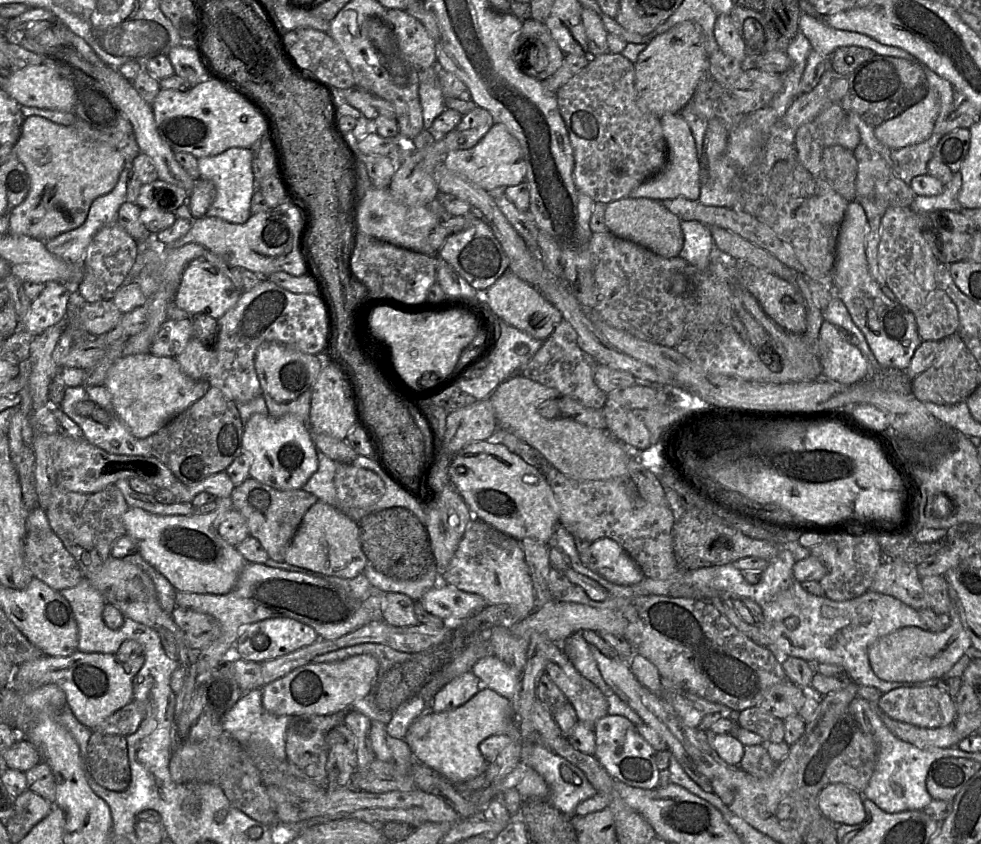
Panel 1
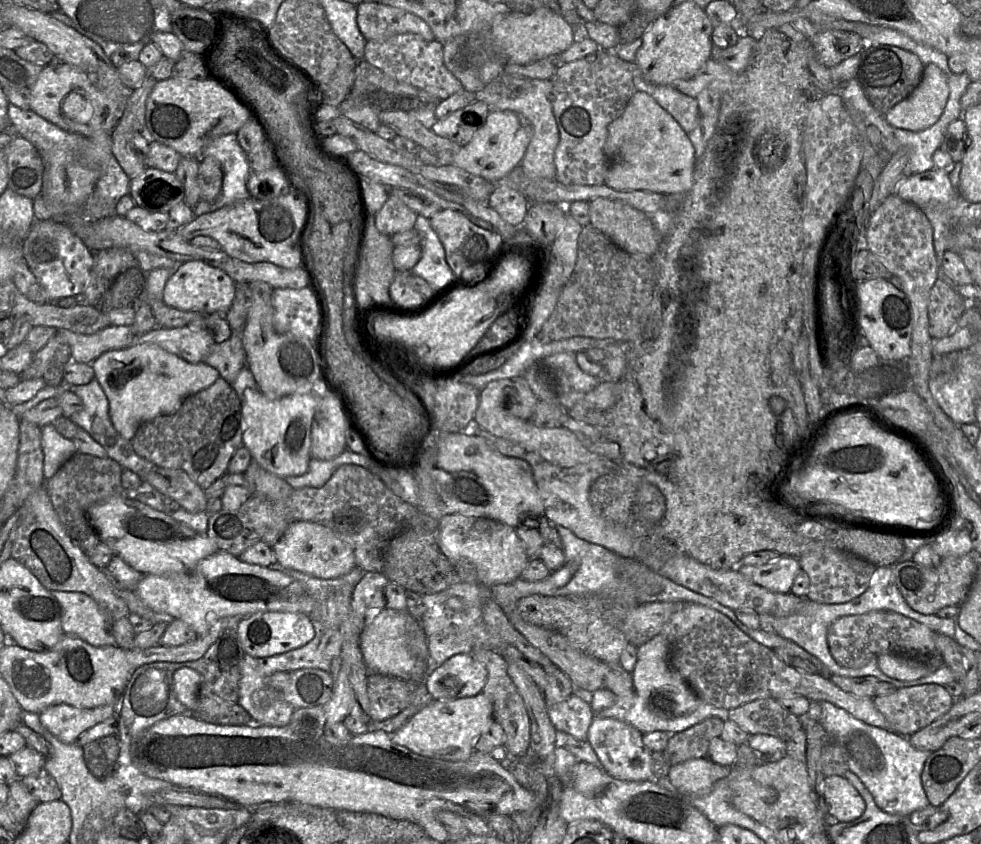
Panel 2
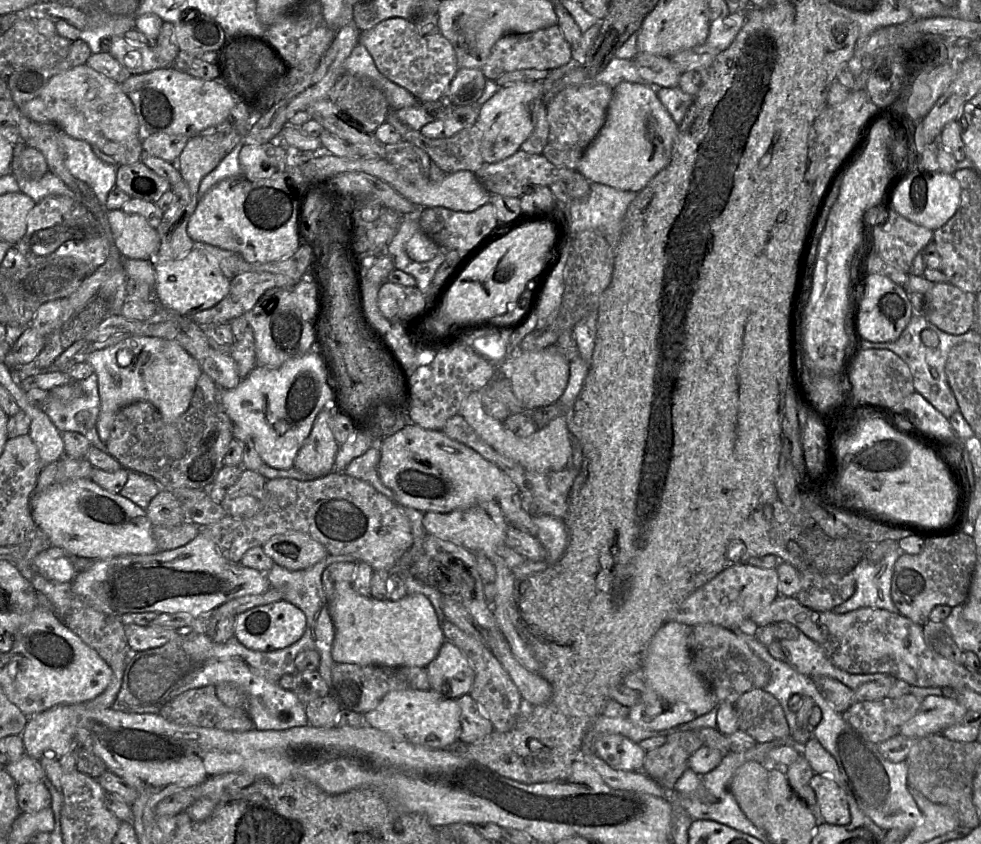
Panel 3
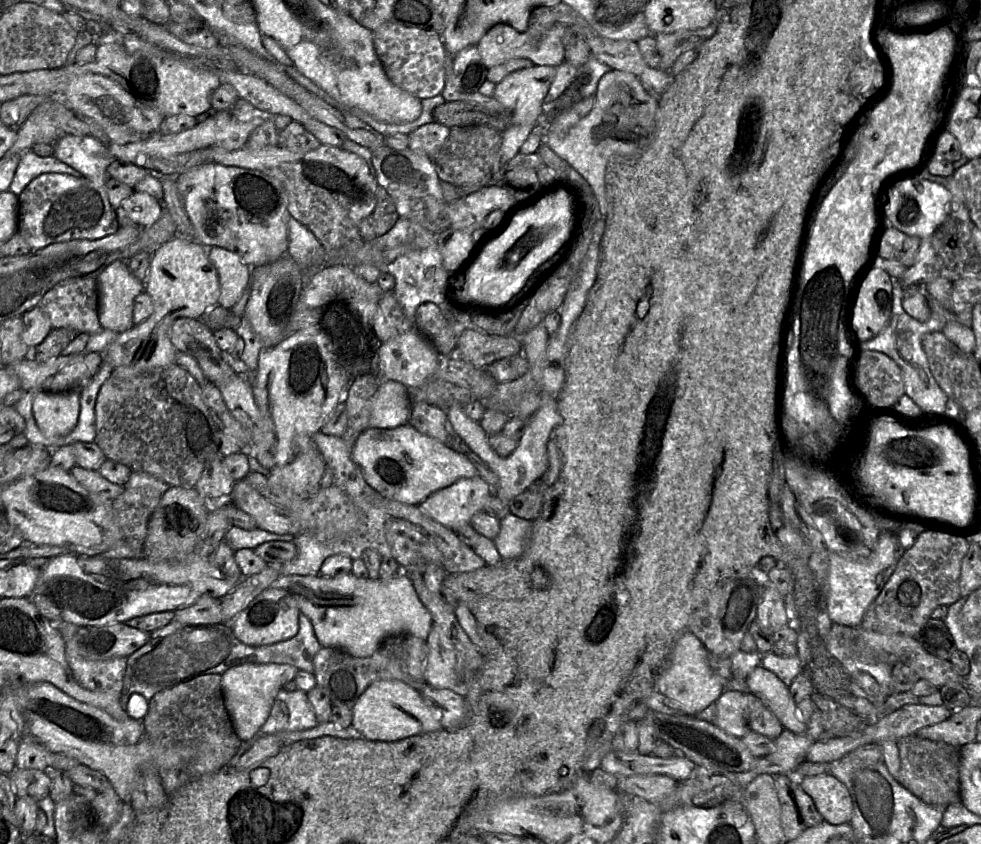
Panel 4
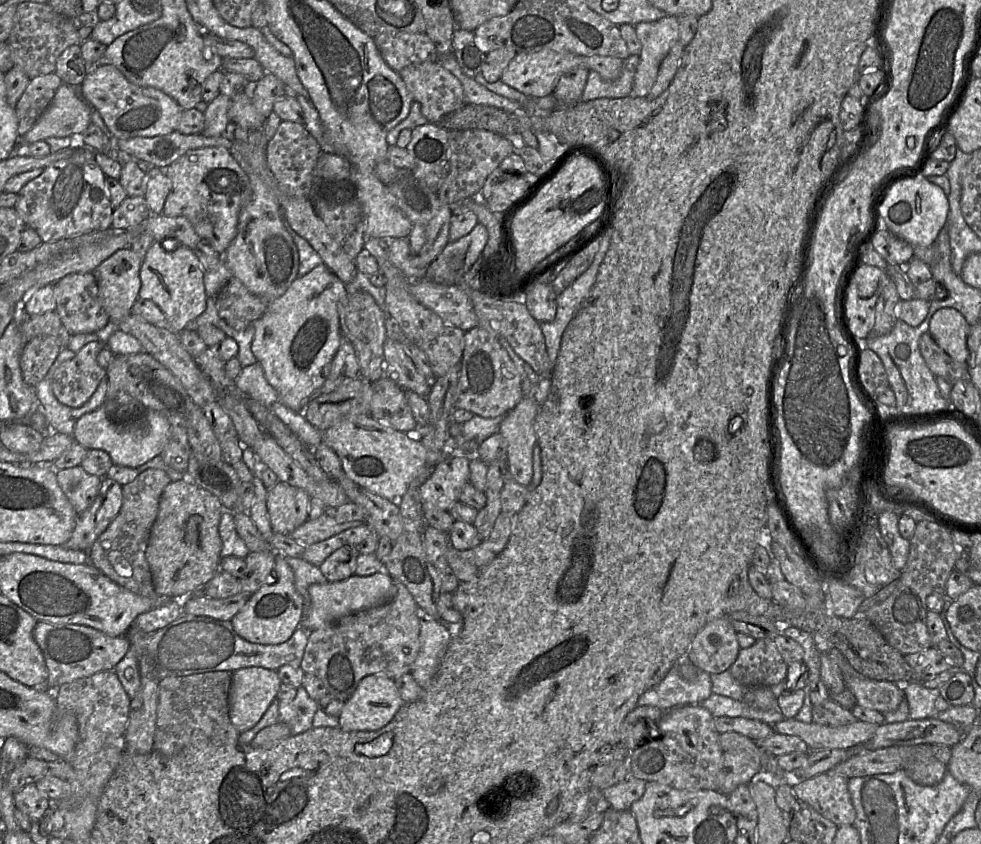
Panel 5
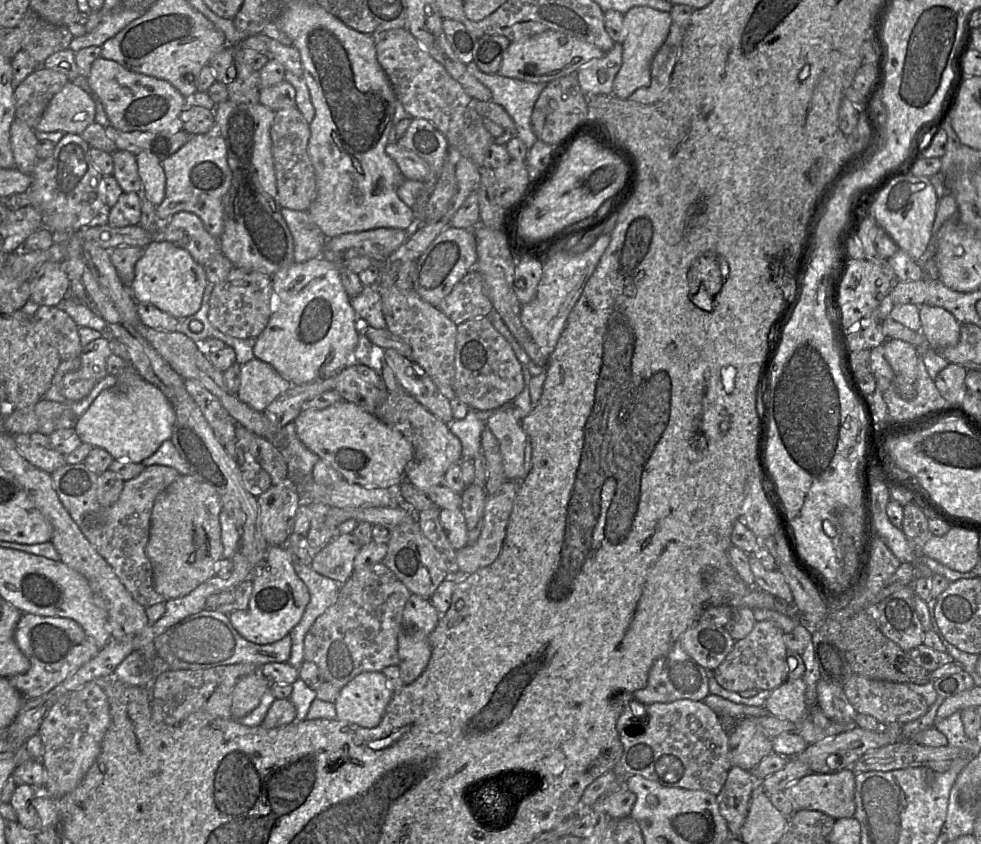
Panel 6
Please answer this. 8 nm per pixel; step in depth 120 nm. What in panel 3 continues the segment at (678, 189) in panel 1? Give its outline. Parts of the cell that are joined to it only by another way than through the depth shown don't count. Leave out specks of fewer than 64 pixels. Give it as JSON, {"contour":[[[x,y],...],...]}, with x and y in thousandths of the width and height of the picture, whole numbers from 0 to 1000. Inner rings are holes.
{"contour":[[[633,97],[625,104],[618,143],[609,162],[597,177],[589,194],[588,203],[602,217],[650,229],[683,193],[691,158],[692,148],[673,121],[664,101]]]}

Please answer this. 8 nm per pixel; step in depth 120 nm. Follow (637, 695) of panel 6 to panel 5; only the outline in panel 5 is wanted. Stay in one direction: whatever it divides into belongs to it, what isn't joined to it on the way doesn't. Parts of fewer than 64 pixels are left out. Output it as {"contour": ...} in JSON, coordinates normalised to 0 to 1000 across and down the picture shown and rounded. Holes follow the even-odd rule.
{"contour":[[[688,788],[668,814],[655,821],[650,835],[663,835],[674,841],[699,835],[714,835],[726,823],[725,800],[713,795],[707,805],[698,805]]]}

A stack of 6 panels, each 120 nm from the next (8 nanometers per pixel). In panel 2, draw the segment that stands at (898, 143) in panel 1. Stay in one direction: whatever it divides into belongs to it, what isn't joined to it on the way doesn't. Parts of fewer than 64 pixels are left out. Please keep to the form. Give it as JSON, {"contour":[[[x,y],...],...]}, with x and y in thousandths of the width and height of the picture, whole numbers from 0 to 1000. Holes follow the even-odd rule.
{"contour":[[[954,77],[942,78],[942,85],[937,101],[923,117],[908,128],[902,140],[904,145],[913,152],[931,156],[943,154],[950,149],[959,137],[967,114],[965,89]]]}

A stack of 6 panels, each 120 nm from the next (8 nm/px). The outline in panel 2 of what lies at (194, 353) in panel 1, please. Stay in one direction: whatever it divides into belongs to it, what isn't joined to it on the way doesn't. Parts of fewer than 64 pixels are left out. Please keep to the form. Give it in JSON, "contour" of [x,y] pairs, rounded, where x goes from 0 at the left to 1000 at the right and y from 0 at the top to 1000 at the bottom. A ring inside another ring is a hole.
{"contour":[[[236,392],[234,402],[218,408],[206,430],[219,436],[223,445],[233,455],[238,454],[245,441],[252,435],[248,392]]]}

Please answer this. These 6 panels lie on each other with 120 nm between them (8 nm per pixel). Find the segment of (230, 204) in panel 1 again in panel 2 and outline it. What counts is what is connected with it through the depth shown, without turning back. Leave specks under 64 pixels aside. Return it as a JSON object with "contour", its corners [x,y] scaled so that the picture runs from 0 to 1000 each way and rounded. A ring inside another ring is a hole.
{"contour":[[[241,158],[223,161],[206,178],[205,186],[215,185],[226,195],[226,225],[217,239],[204,236],[197,250],[199,257],[255,233],[252,213],[256,204],[253,182],[245,173]]]}

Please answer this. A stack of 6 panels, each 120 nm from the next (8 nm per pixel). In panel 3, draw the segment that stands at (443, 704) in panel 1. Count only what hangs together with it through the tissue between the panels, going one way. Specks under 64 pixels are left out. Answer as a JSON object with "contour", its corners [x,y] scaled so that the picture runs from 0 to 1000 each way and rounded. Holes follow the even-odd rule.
{"contour":[[[458,758],[451,763],[446,776],[435,789],[439,816],[459,827],[478,822],[484,795],[471,770]]]}

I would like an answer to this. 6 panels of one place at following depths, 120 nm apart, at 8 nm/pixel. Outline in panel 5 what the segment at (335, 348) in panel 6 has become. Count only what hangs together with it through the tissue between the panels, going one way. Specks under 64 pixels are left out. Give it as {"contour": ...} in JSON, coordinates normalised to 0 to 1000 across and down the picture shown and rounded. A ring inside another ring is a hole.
{"contour":[[[327,312],[308,328],[303,328],[293,345],[273,359],[271,367],[260,383],[256,415],[267,434],[271,450],[283,466],[283,477],[307,489],[323,470],[341,462],[352,449],[366,444],[363,416],[352,390],[348,389],[346,359],[352,360],[353,338]]]}

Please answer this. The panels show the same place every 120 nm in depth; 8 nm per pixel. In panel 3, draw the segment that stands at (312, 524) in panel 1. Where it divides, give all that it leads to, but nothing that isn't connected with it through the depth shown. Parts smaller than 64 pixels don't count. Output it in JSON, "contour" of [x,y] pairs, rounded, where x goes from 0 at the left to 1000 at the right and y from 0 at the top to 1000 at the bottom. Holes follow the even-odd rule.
{"contour":[[[304,629],[279,634],[267,650],[280,668],[297,677],[314,674],[335,658],[327,643]]]}

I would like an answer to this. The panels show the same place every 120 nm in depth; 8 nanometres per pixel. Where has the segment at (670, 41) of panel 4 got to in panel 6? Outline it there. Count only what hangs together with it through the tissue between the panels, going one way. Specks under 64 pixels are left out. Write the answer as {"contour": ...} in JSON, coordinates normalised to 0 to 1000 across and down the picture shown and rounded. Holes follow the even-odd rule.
{"contour":[[[647,7],[635,18],[637,45],[634,53],[634,76],[625,96],[624,111],[640,117],[649,105],[664,97],[664,73],[679,47],[686,24],[683,14],[661,7]]]}

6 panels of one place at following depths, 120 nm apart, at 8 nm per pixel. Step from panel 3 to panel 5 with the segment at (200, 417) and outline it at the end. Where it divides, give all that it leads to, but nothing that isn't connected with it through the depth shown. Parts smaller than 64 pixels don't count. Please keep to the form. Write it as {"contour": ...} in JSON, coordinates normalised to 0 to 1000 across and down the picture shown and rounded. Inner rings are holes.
{"contour":[[[146,416],[137,419],[118,421],[117,425],[109,436],[108,448],[110,460],[104,482],[109,488],[110,493],[119,501],[129,502],[135,501],[150,487],[160,487],[168,492],[174,502],[174,517],[163,539],[169,551],[182,559],[190,560],[195,536],[191,517],[191,504],[193,492],[199,477],[181,448],[161,427]]]}

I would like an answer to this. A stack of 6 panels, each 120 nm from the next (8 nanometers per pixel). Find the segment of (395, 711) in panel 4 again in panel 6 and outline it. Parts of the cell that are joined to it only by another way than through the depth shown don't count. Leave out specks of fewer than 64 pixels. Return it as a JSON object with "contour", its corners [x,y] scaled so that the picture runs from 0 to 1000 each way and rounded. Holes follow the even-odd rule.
{"contour":[[[369,796],[347,816],[340,833],[343,852],[381,863],[388,855],[401,821],[388,796]]]}

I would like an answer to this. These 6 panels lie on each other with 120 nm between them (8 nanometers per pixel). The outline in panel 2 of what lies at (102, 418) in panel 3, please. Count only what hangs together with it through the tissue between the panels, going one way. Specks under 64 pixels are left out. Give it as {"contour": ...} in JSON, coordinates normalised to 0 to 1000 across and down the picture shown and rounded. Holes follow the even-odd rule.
{"contour":[[[155,406],[110,416],[95,427],[93,434],[110,473],[115,505],[129,521],[147,500],[180,489],[191,470],[214,459],[224,447],[219,436],[192,429]]]}

